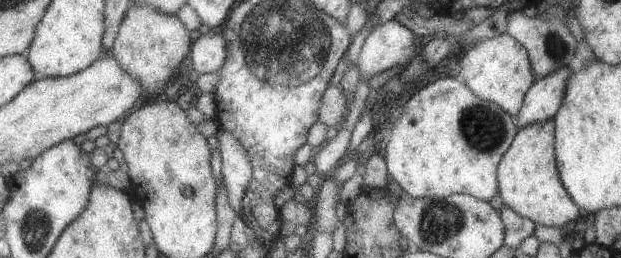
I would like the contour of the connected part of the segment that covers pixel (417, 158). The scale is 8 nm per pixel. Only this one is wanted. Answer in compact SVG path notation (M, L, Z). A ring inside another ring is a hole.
M454 74L444 77L444 79L437 79L432 83L429 83L425 87L420 88L404 103L404 106L393 118L393 126L391 127L390 137L382 150L383 158L386 164L388 176L390 176L401 187L404 193L412 196L413 198L421 197L435 197L445 198L452 194L468 194L476 199L488 202L494 195L497 195L498 182L497 182L497 165L505 154L505 151L510 147L512 138L517 132L516 125L512 123L512 117L507 114L501 107L498 107L495 103L483 100Z

